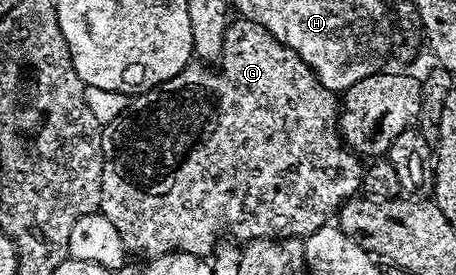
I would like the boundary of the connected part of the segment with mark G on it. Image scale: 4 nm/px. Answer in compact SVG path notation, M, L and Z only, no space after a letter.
M238 17L231 20L226 28L226 34L223 39L223 49L220 58L220 65L222 70L218 73L218 122L213 125L210 121L202 121L202 113L206 117L210 117L214 113L214 73L209 69L211 67L206 63L191 63L182 69L176 75L172 75L172 79L168 79L164 83L157 85L155 89L147 89L144 93L139 93L127 104L126 109L120 115L116 115L116 119L105 122L102 131L102 204L100 212L103 213L108 219L112 219L112 227L116 227L116 231L120 231L120 239L124 239L124 247L127 254L136 256L138 259L153 259L156 257L163 257L169 253L187 253L193 257L200 257L203 259L209 258L214 252L216 244L217 233L221 229L227 229L231 233L231 238L237 239L239 242L245 243L248 241L256 241L260 237L296 237L305 239L314 233L322 225L327 224L341 209L345 201L350 200L361 190L362 187L362 171L364 168L364 161L355 150L347 147L340 136L340 101L336 96L335 90L324 87L319 81L318 76L308 67L308 63L304 63L304 59L300 59L300 55L296 55L296 51L292 51L288 47L284 47L284 43L280 43L268 31L264 31L264 27L260 27L260 23L252 23L246 17Z

